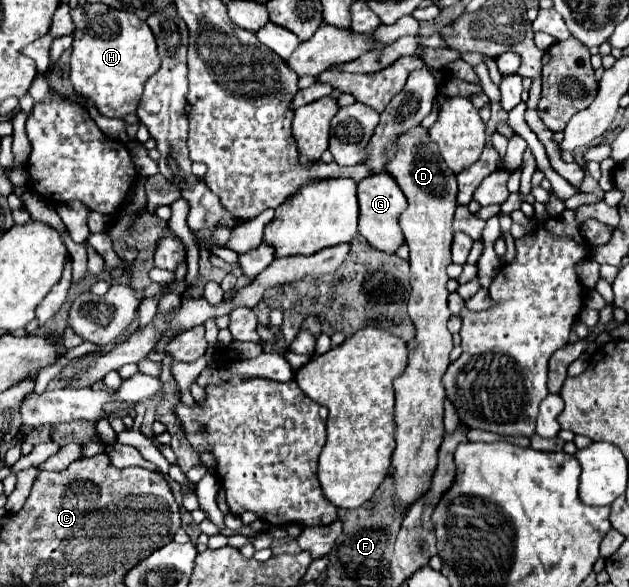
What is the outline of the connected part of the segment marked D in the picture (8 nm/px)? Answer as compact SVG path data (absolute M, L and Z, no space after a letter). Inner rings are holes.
M421 126L399 136L395 158L385 164L385 170L397 180L409 202L407 210L399 218L399 224L411 252L411 294L407 312L417 330L415 344L409 348L409 364L393 384L397 446L391 470L397 484L395 500L399 508L403 508L415 502L429 488L437 466L437 450L443 440L445 388L441 378L449 366L449 352L453 350L451 332L447 330L447 320L451 318L447 306L447 266L451 264L451 220L457 208L457 180L439 156L437 146L429 140L427 130Z

